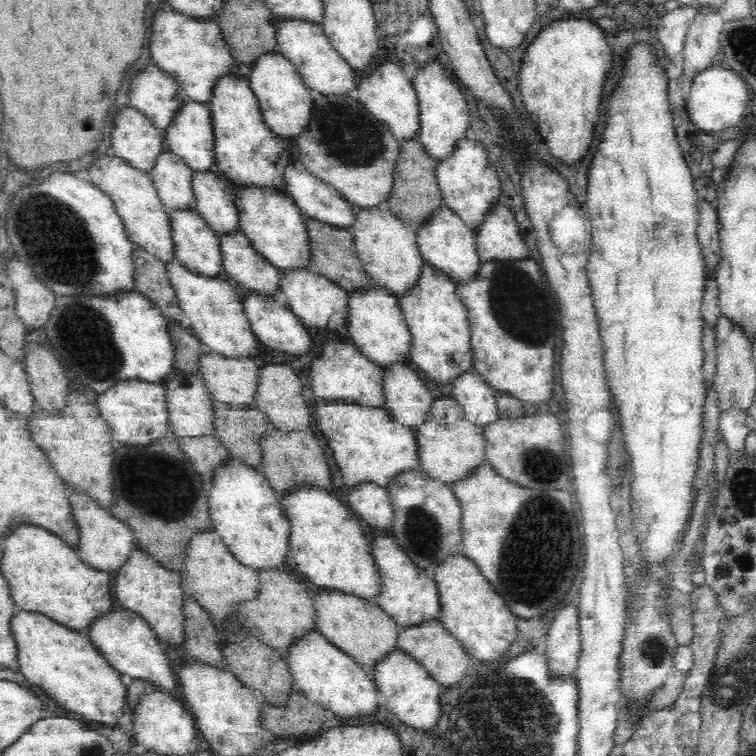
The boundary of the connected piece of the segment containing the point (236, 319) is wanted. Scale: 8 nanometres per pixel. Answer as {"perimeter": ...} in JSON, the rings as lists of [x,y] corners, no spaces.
{"perimeter":[[[175,256],[165,262],[165,269],[166,278],[185,315],[186,325],[204,348],[227,358],[253,358],[258,361],[260,343],[250,329],[236,287],[217,276],[194,274],[194,271],[188,269]]]}

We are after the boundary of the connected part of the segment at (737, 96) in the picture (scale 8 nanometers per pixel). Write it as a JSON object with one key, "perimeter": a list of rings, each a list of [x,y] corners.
{"perimeter":[[[711,66],[698,74],[690,84],[690,98],[686,110],[690,119],[706,133],[714,133],[730,126],[738,126],[751,114],[753,101],[747,82],[733,70]]]}

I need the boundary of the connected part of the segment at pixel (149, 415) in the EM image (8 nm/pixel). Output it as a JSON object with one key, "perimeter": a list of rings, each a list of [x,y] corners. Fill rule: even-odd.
{"perimeter":[[[122,379],[114,386],[92,396],[100,416],[107,422],[115,443],[148,445],[168,434],[168,413],[165,407],[165,390],[162,382]]]}

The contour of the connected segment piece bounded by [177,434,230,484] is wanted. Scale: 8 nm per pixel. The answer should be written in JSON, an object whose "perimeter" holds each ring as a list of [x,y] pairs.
{"perimeter":[[[214,434],[180,437],[177,440],[179,448],[190,458],[194,470],[200,472],[206,484],[211,480],[213,468],[226,458],[230,458],[230,453]]]}

